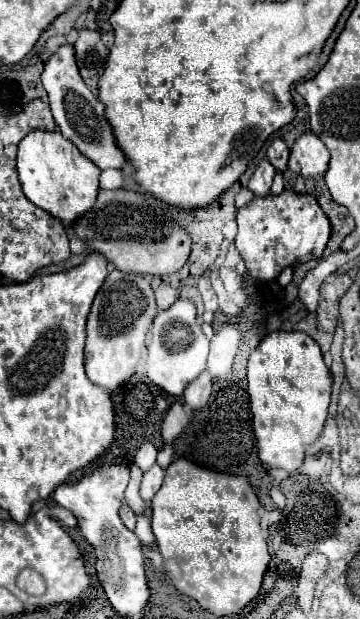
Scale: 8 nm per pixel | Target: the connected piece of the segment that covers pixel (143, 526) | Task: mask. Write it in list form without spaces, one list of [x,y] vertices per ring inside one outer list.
[[[145,514],[137,516],[134,533],[144,546],[152,548],[155,545],[155,537],[152,533],[150,521]]]

